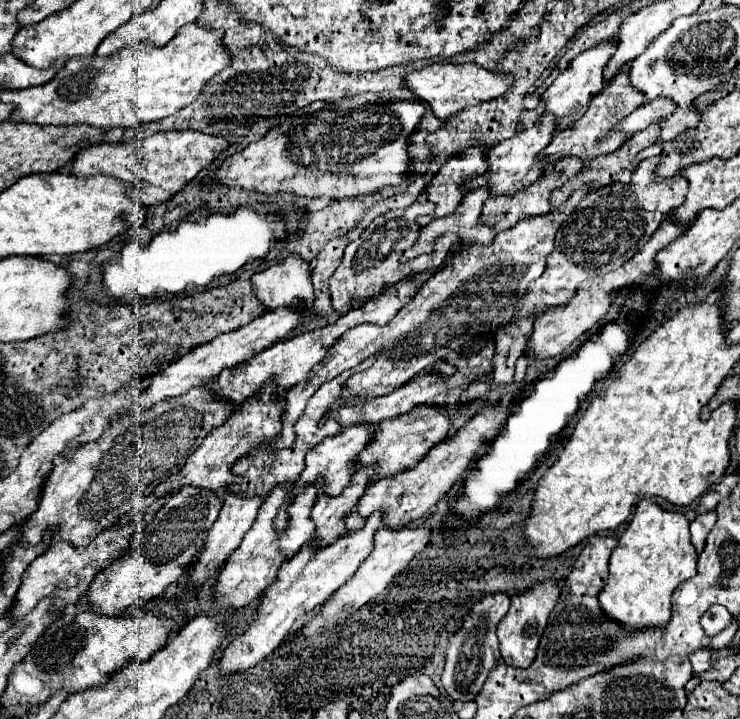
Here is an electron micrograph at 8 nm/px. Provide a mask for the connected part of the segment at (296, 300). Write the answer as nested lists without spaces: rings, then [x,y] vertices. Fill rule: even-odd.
[[[291,255],[251,277],[253,291],[265,309],[309,307],[313,303],[313,285],[309,263]]]

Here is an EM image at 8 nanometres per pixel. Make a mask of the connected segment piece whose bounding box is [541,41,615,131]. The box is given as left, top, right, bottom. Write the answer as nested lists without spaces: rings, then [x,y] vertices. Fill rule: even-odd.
[[[605,41],[603,45],[597,45],[595,49],[589,49],[587,53],[581,53],[567,71],[563,71],[553,85],[541,95],[541,101],[545,103],[545,113],[551,113],[555,117],[555,129],[557,131],[565,131],[571,129],[575,121],[579,121],[587,107],[591,97],[595,97],[597,93],[603,91],[605,83],[603,83],[603,67],[607,65],[607,61],[611,59],[611,53],[615,53],[615,41]]]

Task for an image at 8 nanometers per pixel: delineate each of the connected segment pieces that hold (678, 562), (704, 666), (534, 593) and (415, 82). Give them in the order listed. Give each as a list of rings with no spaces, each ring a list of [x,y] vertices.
[[[643,499],[609,557],[609,577],[599,593],[601,611],[627,631],[663,629],[671,619],[673,591],[695,573],[697,553],[689,541],[689,519],[675,511],[663,511],[651,499]]]
[[[703,647],[703,649],[695,651],[695,653],[691,653],[691,655],[689,655],[689,659],[691,659],[693,671],[701,675],[701,673],[705,673],[705,671],[711,667],[711,649]]]
[[[553,579],[551,581],[545,581],[545,583],[537,585],[537,587],[533,587],[525,595],[511,597],[509,613],[497,625],[497,637],[499,637],[501,657],[503,657],[503,661],[507,665],[519,667],[519,669],[527,669],[535,661],[541,635],[543,635],[543,631],[547,627],[549,613],[557,605],[557,599],[559,599],[559,587],[557,587],[557,583]]]
[[[433,63],[421,71],[413,71],[405,77],[407,85],[411,87],[411,91],[415,91],[425,103],[429,103],[429,107],[433,109],[433,115],[439,119],[447,119],[459,111],[463,111],[465,107],[471,105],[479,105],[483,101],[491,101],[501,97],[513,83],[513,75],[505,75],[505,73],[495,73],[489,71],[477,63]]]

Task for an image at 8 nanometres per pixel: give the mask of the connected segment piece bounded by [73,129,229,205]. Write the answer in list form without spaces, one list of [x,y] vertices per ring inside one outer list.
[[[167,131],[155,133],[151,137],[137,137],[135,141],[115,143],[115,145],[95,145],[77,153],[73,159],[73,171],[77,177],[91,175],[111,175],[123,181],[125,185],[137,187],[137,199],[145,205],[153,205],[159,201],[169,201],[175,193],[179,193],[197,173],[209,167],[215,157],[229,147],[229,141],[219,135],[205,135],[201,131]]]

